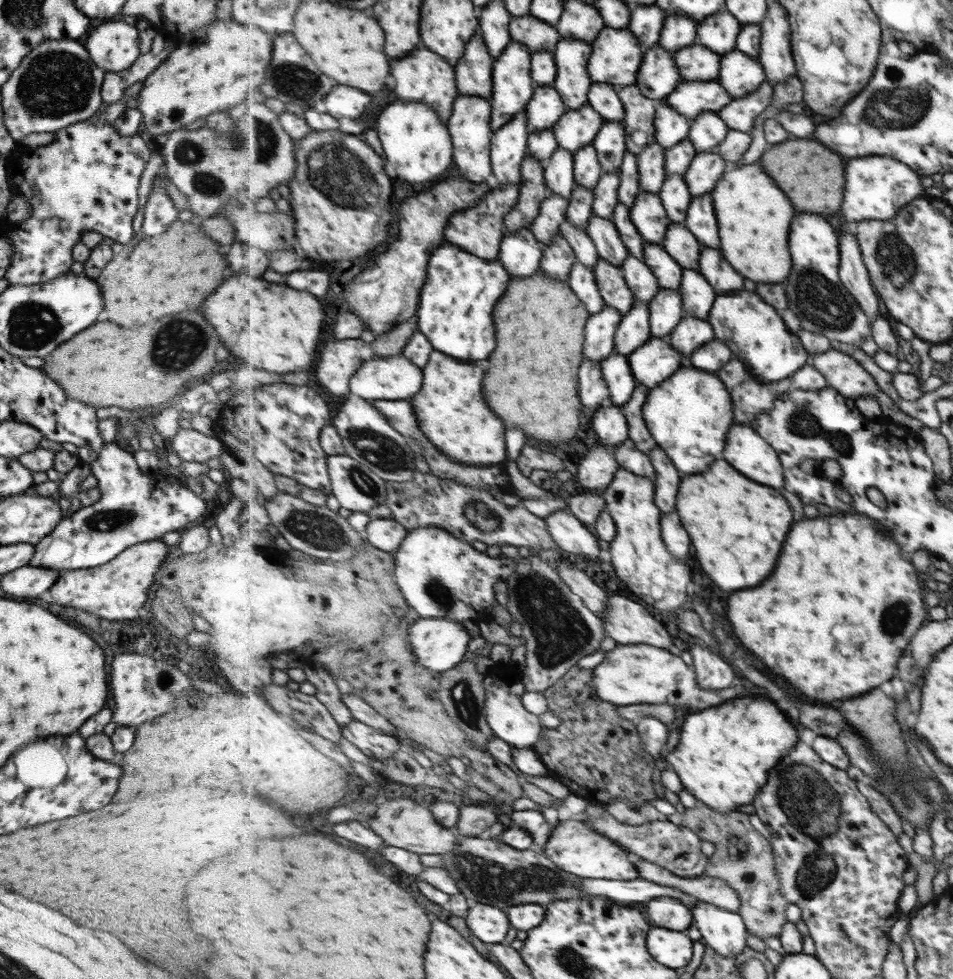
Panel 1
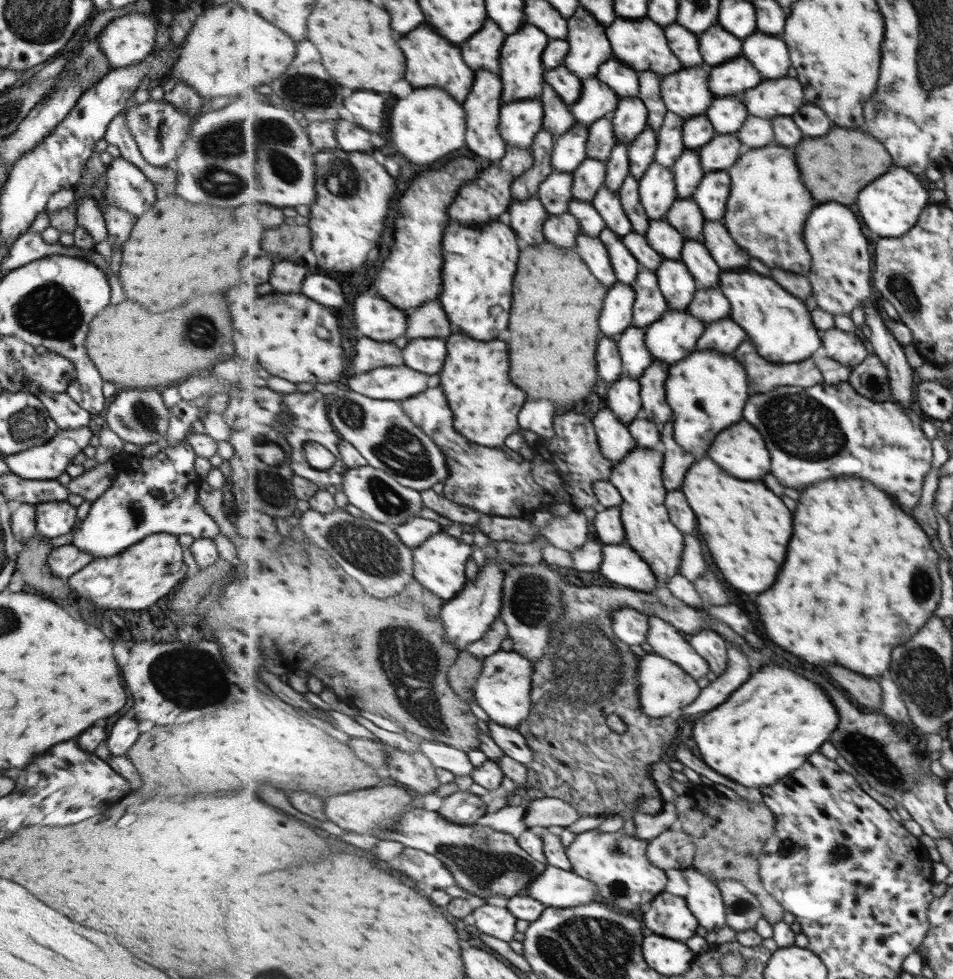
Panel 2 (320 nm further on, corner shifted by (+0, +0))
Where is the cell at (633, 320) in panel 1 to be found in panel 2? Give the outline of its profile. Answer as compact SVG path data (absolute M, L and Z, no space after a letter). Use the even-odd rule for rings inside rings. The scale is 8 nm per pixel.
M641 267L632 285L636 290L633 326L647 329L665 316L670 308L667 297L661 290L656 271L650 268Z

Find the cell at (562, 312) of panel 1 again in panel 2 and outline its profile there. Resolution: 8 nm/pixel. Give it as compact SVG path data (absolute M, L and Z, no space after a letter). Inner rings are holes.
M546 240L539 246L527 246L525 252L521 252L521 264L519 264L519 274L515 280L515 294L513 294L515 298L513 312L511 312L513 332L511 332L509 346L511 346L511 360L513 360L513 368L511 368L513 382L525 388L529 398L551 398L555 400L557 406L562 407L567 406L569 402L583 401L591 394L593 386L599 382L600 377L596 359L601 337L599 316L604 310L607 295L608 288L591 272L589 265L585 264L575 249L560 249Z

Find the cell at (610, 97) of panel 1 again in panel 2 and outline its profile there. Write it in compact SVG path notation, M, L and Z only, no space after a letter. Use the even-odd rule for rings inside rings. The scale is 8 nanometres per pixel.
M613 56L601 66L598 77L609 84L621 100L625 97L640 96L640 73L637 69L631 68L622 60Z

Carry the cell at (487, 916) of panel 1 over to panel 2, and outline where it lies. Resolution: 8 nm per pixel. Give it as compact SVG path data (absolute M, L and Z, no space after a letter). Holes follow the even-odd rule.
M487 902L474 910L476 928L503 940L513 940L517 934L517 917L507 908Z

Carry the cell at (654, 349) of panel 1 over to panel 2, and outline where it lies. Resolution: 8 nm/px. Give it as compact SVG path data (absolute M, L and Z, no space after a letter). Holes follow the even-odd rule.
M667 309L665 316L651 324L646 330L646 343L655 359L667 361L671 366L685 360L691 353L697 350L697 343L704 335L707 325L703 320L691 316L688 310Z

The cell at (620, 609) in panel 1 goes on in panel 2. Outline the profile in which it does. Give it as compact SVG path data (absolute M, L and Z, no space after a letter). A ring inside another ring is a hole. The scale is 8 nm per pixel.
M650 616L648 644L668 660L679 664L693 679L707 676L711 668L691 641L685 640L681 630L659 616Z

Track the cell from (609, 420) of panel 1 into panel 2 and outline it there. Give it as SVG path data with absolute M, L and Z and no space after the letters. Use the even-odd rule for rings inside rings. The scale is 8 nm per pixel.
M624 374L607 387L607 407L630 424L643 414L642 384L639 379Z

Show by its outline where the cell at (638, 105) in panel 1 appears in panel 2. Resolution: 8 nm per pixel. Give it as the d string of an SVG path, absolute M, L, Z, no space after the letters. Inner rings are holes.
M643 71L640 73L640 91L644 103L649 109L648 126L653 127L657 132L663 126L667 105L662 97L662 75L656 72Z

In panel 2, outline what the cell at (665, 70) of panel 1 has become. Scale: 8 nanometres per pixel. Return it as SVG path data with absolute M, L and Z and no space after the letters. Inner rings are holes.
M677 22L666 27L666 36L685 69L705 64L706 60L700 49L700 35Z

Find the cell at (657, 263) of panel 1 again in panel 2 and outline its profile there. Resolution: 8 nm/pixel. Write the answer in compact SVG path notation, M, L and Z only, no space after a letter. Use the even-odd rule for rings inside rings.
M650 220L646 237L651 248L657 250L664 259L682 260L687 238L668 221Z

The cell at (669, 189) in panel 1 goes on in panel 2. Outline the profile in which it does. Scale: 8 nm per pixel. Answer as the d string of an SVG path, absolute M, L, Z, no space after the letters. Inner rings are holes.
M686 149L677 159L672 171L675 173L678 199L692 199L706 173L701 164L700 151Z

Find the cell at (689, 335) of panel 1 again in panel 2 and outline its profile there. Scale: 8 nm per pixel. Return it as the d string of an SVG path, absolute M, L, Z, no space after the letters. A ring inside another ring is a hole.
M701 287L695 293L693 302L687 308L691 316L703 320L707 326L725 320L732 314L732 304L728 296L725 296L721 287Z

